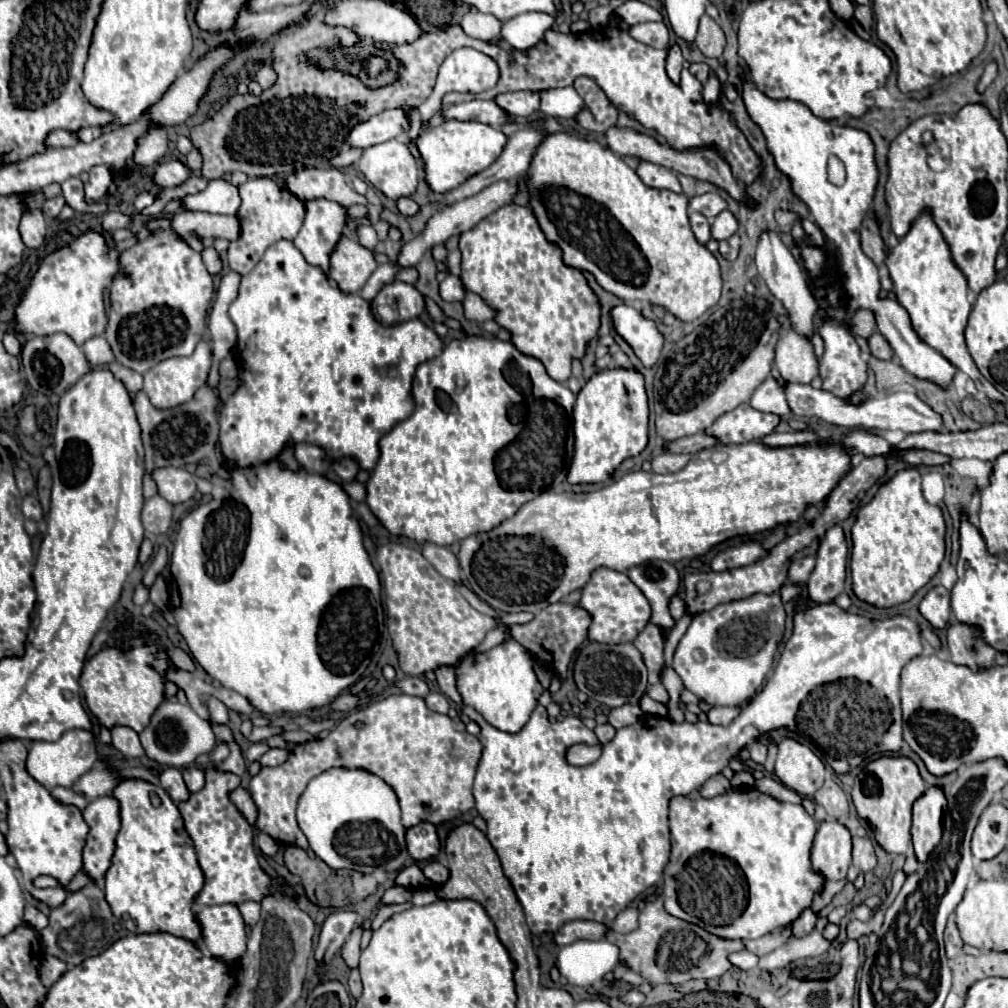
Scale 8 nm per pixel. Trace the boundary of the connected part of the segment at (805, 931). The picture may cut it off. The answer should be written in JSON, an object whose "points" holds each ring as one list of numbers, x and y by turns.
{"points":[[805,909,799,919,795,919,791,923,791,931,793,931,793,937,803,937,803,935,809,935,813,929,815,929,815,921,817,921,817,915,811,911,811,909]]}

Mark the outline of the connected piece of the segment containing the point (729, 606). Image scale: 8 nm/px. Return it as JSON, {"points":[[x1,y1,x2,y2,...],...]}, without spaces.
{"points":[[779,593,753,595,717,605,693,617,673,657,673,669,685,689,709,705,743,705,763,685,777,645,785,631,785,611]]}

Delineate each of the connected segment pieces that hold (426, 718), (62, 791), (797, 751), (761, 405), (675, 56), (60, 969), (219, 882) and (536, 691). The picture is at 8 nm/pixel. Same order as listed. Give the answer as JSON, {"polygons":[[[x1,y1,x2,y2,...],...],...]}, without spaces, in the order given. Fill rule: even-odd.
{"polygons":[[[389,695,387,699,373,701,365,709,351,713,329,733,329,737,295,745,283,765,261,767,259,775,251,779,249,791,259,811,259,831,267,833,281,845,307,849,305,835,295,827,295,807,307,783,331,767,365,769,381,777,399,799,405,829,421,821,441,825,461,817,469,809,477,810,471,785,483,751,478,738,480,727,465,714,460,718,467,724,468,733,455,731,447,715,433,713,421,697,411,695],[359,721,363,727,355,725]],[[55,787,55,789,51,791,51,795,53,795,57,801,61,801,61,803,67,803,67,805,75,805,75,807,79,807,81,811,83,811,85,805,87,805,85,795,75,793,73,789,67,789,67,787]],[[785,739,779,743,775,775,785,787,797,791,801,797,813,797,813,793,823,785,825,765,809,747]],[[769,377,765,379,757,389,755,393,751,395,751,407,753,409,759,409,759,411,765,411,765,413,775,413,779,417,787,415,789,413,789,405,783,397,783,391,779,389,779,383]],[[675,45,669,49,669,55,667,55,667,75,669,79,679,85,679,73,681,73,681,65,683,65,683,57,681,57,681,49]],[[49,955,49,957,45,957,45,961,39,967,39,977,45,987,51,987,65,971,67,971,67,963,61,961,59,957]],[[207,769,207,783,201,791,191,793,189,801,179,805,179,811,185,819,185,829,193,839,197,851,197,861,205,873,205,887,197,895,201,905,221,905,221,903,243,903,243,901,261,901,263,893,285,891,283,881,271,881,259,865,255,847,253,847,253,829,245,817,237,811,229,799,229,791,239,787,241,779,233,773,217,773]],[[515,639,503,641,491,651,481,653,473,663,465,665,465,659,461,659,455,673,463,703,475,707,479,713,483,713,487,723,507,733,517,733,527,723,531,709,535,709,537,699,543,693,543,687,533,671,533,661,529,659,529,651]]]}

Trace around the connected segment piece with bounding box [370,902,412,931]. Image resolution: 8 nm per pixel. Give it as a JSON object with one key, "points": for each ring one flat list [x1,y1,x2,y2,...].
{"points":[[405,902,402,904,381,904,375,918,371,923,371,929,373,931,379,929,381,925,393,914,407,910,412,907,411,902]]}

